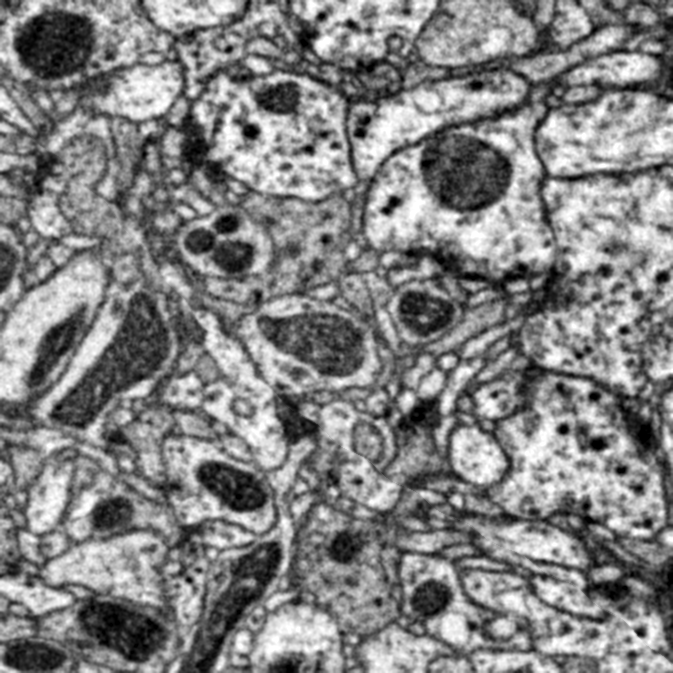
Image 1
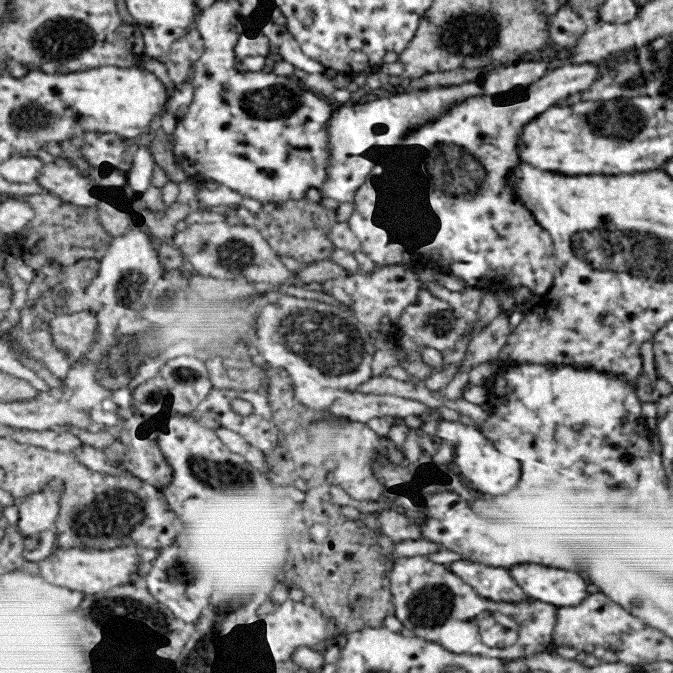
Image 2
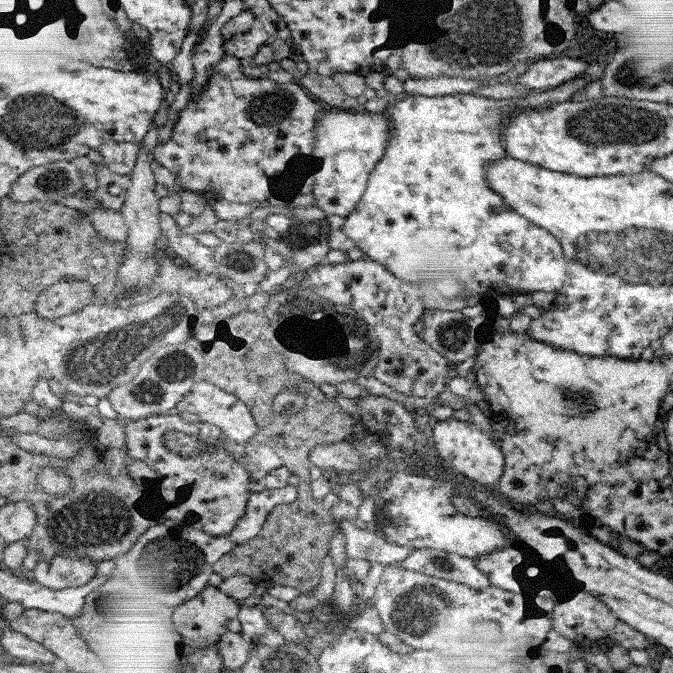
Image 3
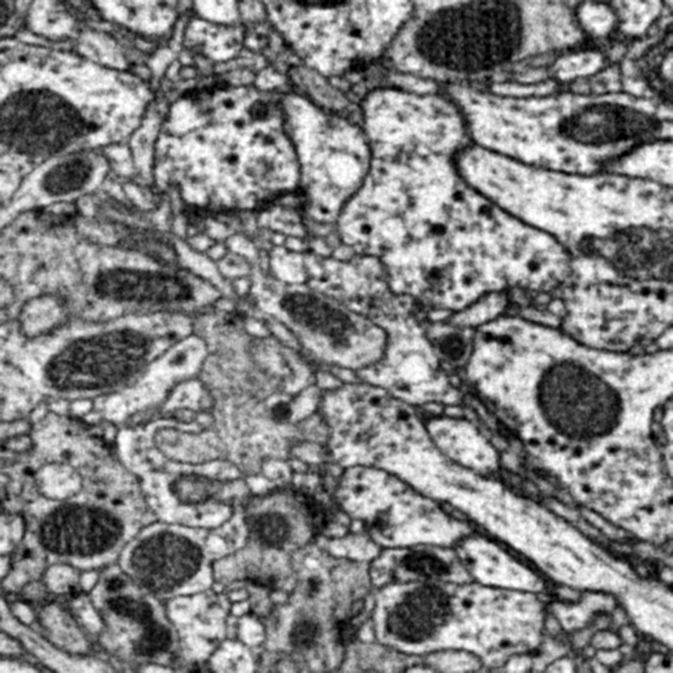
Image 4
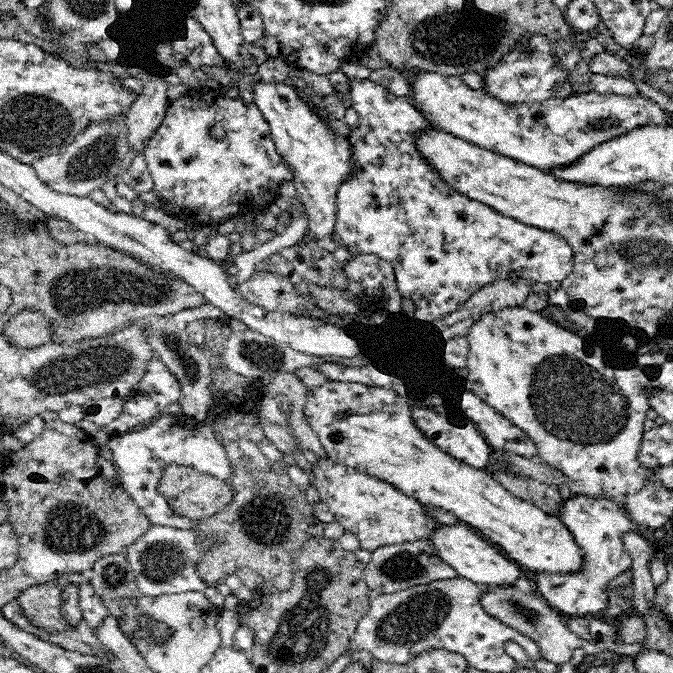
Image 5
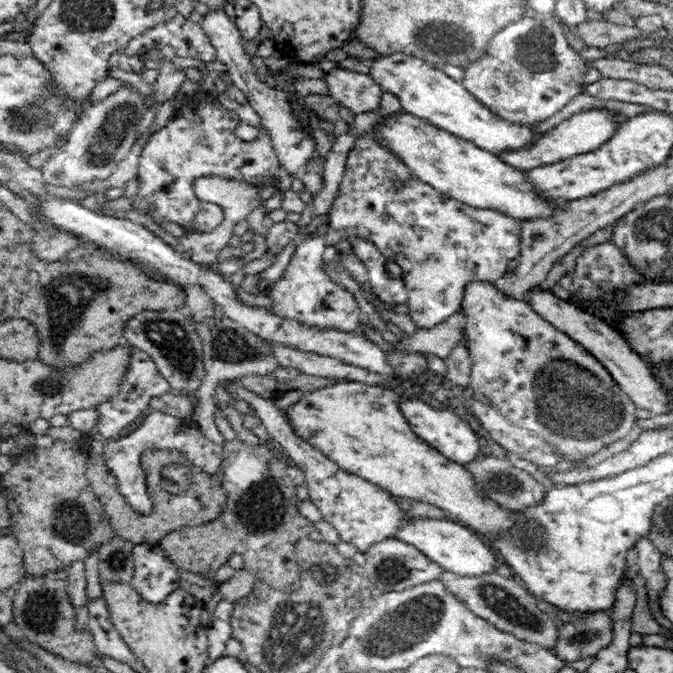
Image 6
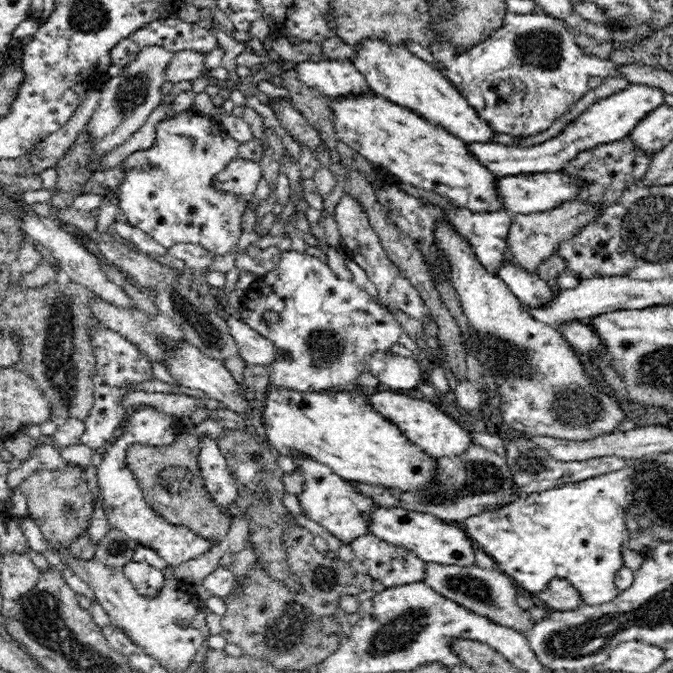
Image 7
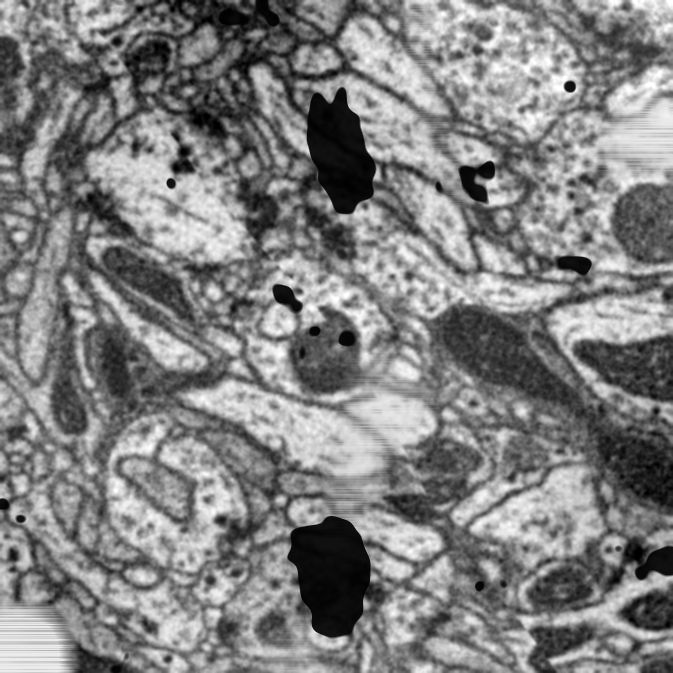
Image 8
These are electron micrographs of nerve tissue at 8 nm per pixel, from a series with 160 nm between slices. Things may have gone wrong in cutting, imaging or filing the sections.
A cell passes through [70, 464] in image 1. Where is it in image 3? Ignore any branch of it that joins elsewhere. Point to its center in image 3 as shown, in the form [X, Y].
[15, 521]

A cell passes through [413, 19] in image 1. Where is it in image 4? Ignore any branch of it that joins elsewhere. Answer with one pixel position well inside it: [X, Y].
[335, 0]

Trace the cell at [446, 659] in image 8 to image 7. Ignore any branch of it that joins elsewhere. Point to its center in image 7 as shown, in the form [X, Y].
[478, 656]

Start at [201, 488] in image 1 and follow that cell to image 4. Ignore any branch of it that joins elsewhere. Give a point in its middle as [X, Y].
[135, 446]

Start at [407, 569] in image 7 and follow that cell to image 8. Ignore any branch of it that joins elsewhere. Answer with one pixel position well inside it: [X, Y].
[375, 558]

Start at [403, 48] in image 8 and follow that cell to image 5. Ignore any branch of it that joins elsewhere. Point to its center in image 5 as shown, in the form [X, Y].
[547, 135]

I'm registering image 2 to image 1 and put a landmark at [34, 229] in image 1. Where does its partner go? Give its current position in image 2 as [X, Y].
[13, 217]

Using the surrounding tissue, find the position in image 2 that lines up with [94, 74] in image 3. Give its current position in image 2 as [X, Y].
[83, 70]

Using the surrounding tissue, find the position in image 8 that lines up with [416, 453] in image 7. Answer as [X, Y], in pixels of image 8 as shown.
[411, 446]

